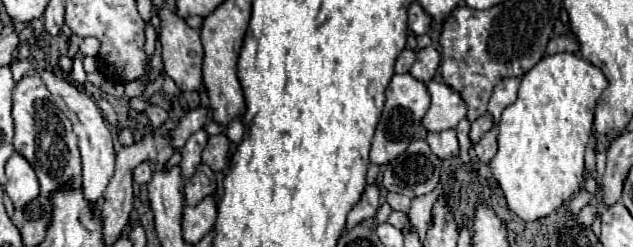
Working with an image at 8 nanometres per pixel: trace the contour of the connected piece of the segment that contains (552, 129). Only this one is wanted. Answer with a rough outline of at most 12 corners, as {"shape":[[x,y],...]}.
{"shape":[[576,53],[524,73],[490,169],[524,221],[584,181],[608,87]]}

